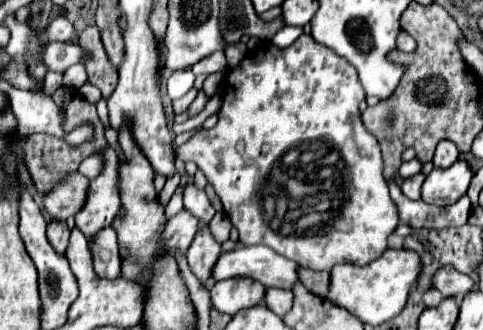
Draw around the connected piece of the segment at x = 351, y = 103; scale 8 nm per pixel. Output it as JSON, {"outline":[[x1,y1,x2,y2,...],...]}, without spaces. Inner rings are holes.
{"outline":[[301,35,293,45,285,47,285,49,279,49,272,43,263,43,255,52,245,57,245,61,239,67,230,68,227,75,237,75,237,83,229,85,225,89,225,99,223,99,223,105,217,113,217,125,213,129,207,129,207,131,197,131,187,143,175,147,175,157,181,159,183,163,195,161,197,167,205,173,207,181,215,187,217,197,221,199,225,213,229,215,231,223,237,227,239,241,243,245,253,245,253,243,267,245,267,247,275,249,279,255,295,261,301,267,309,267,313,271,323,271,323,269,329,271,337,263,367,265,373,259,377,259,383,253,383,249,387,249,387,237,399,225,399,215,397,215,395,203,389,197,387,181,381,173,383,171,383,159,381,159,379,143,361,123,359,103,365,99,365,91,363,91,363,87,359,87,355,67,351,67,343,57,335,55,331,49,319,45,311,35],[265,183,271,185,273,191,277,191,273,195,273,199,275,199,275,209,273,211,267,211,267,195,261,197,261,187],[277,197,285,197,285,201,281,203,281,201,277,201]]}

